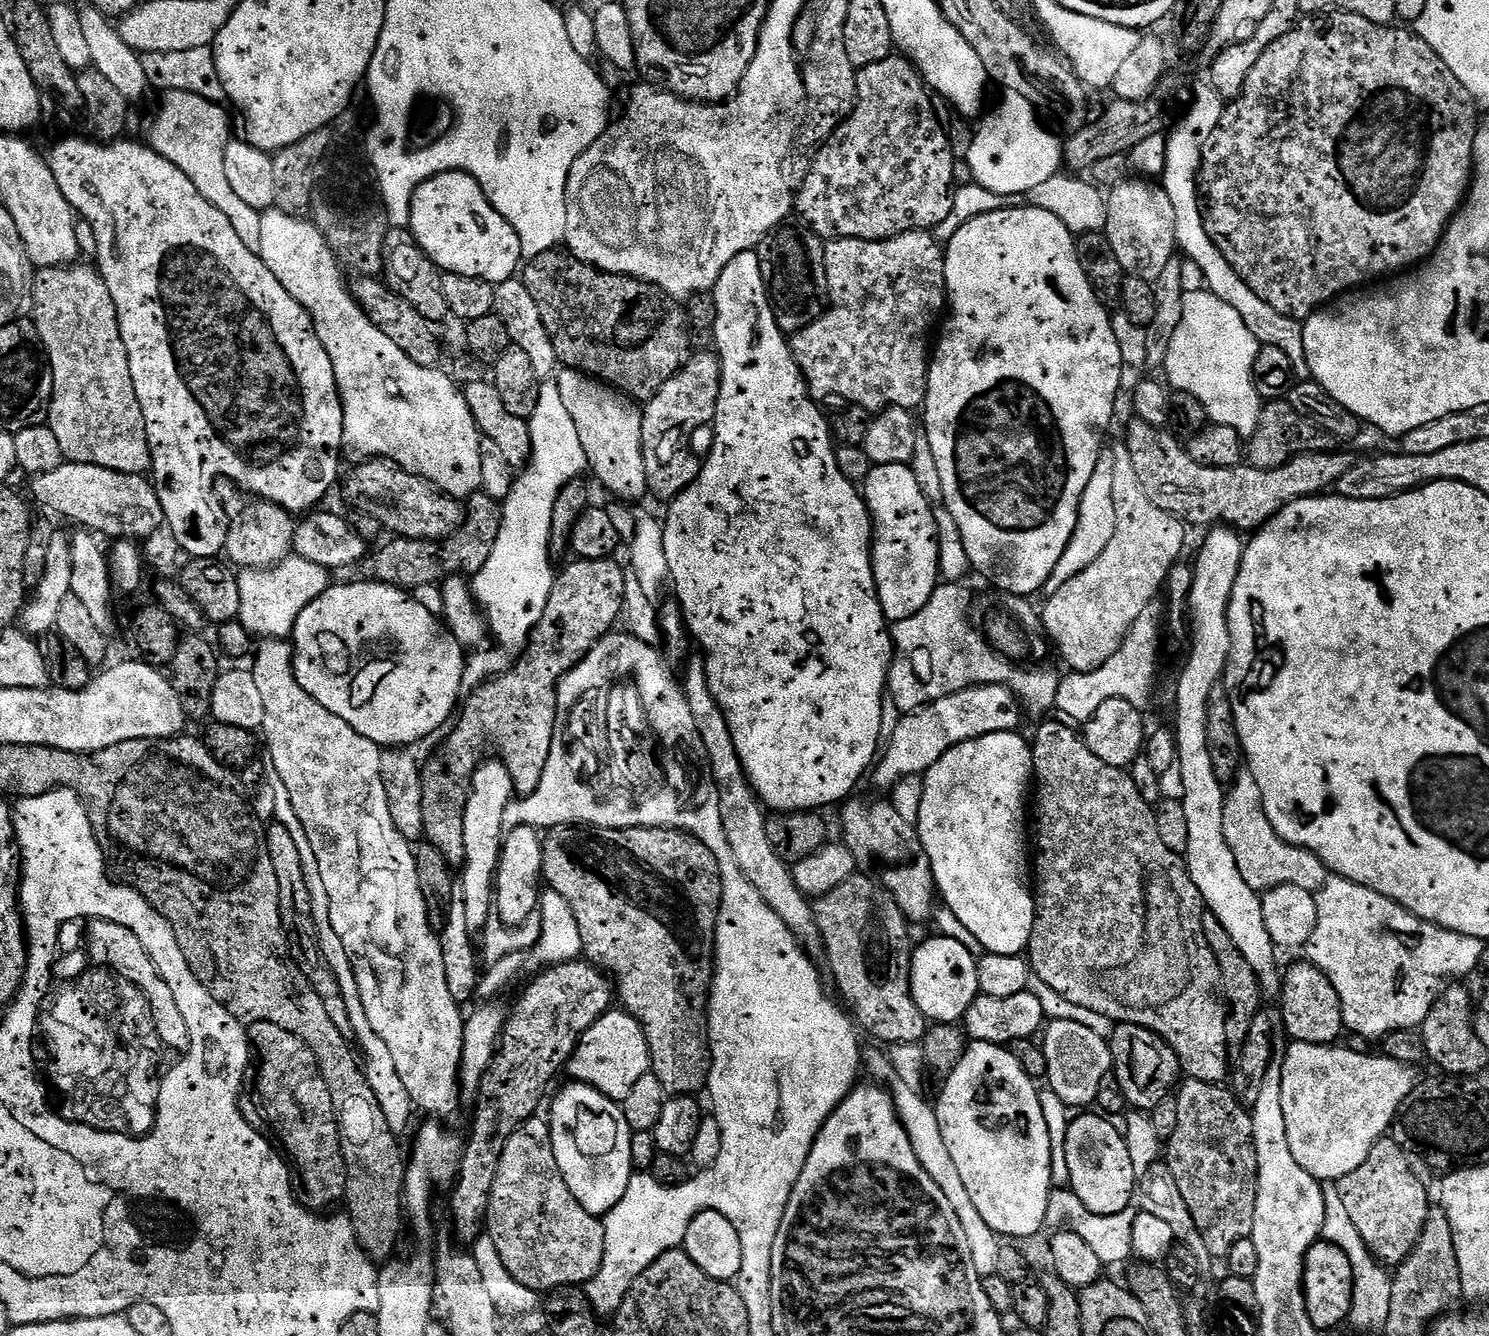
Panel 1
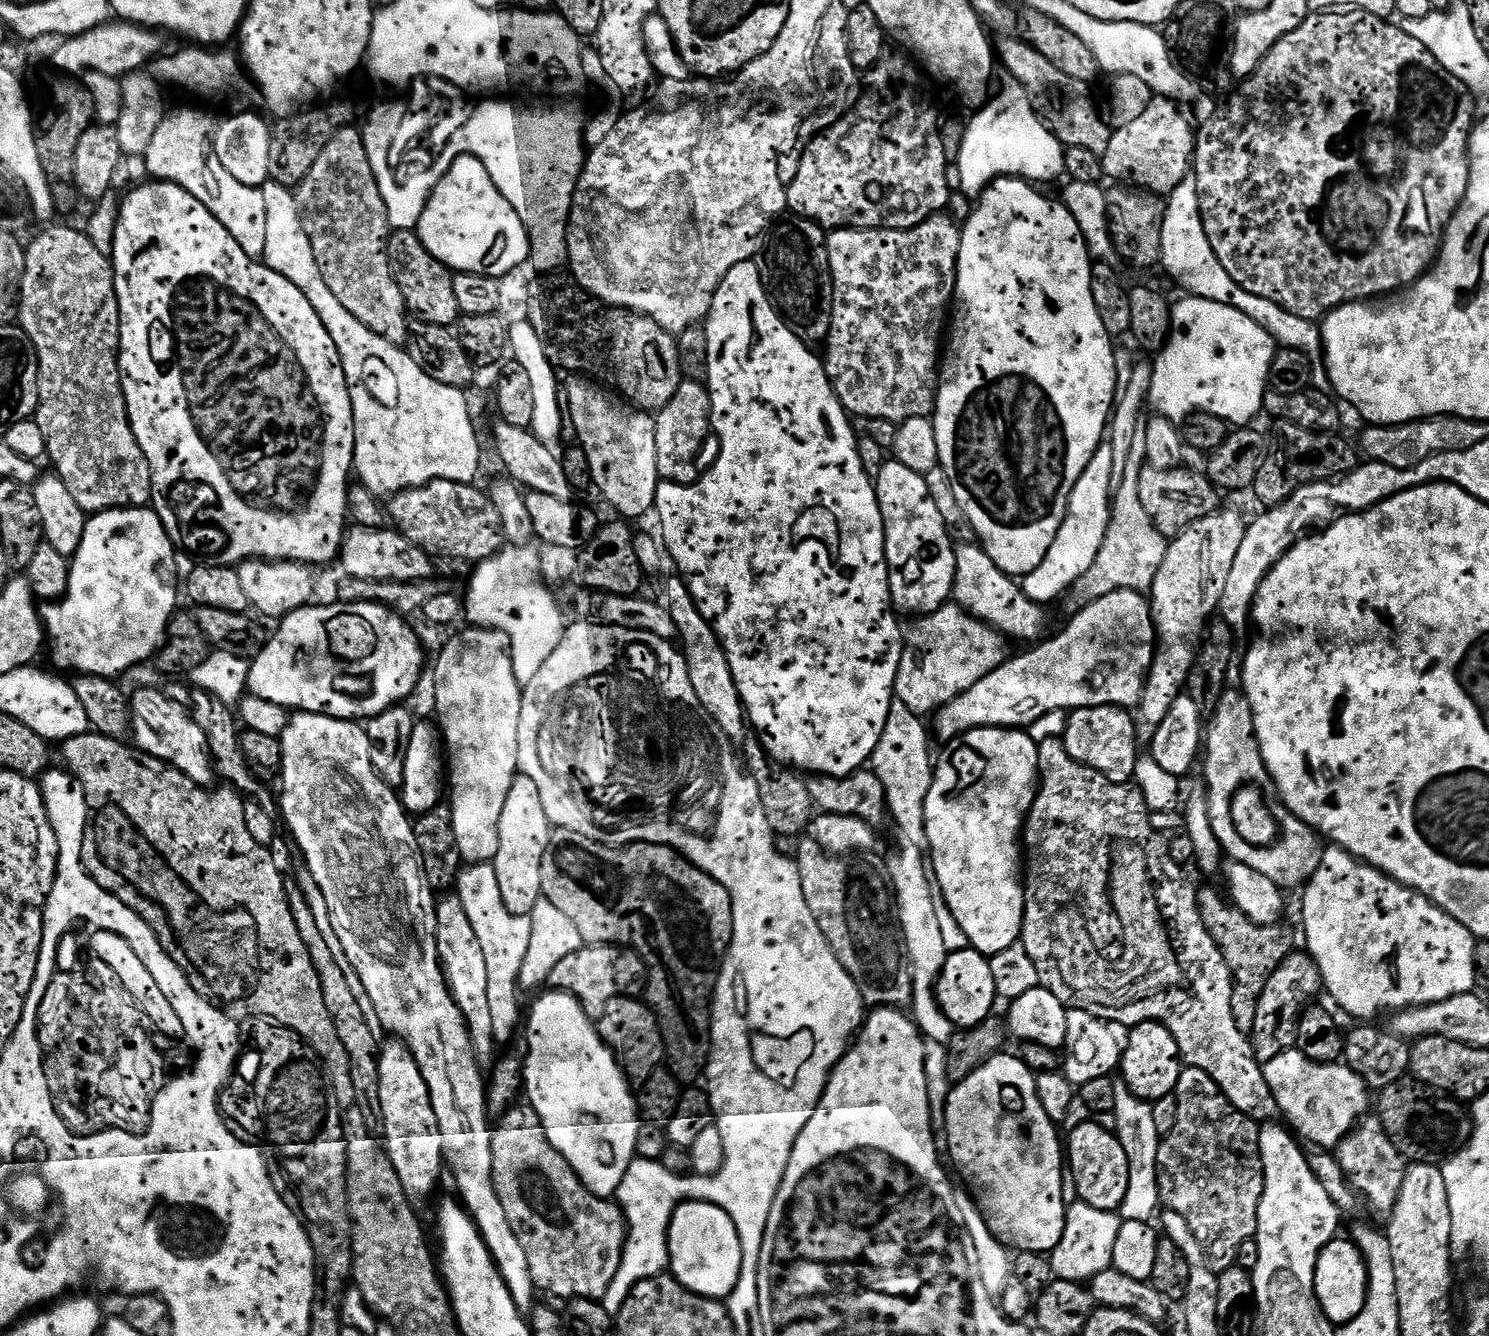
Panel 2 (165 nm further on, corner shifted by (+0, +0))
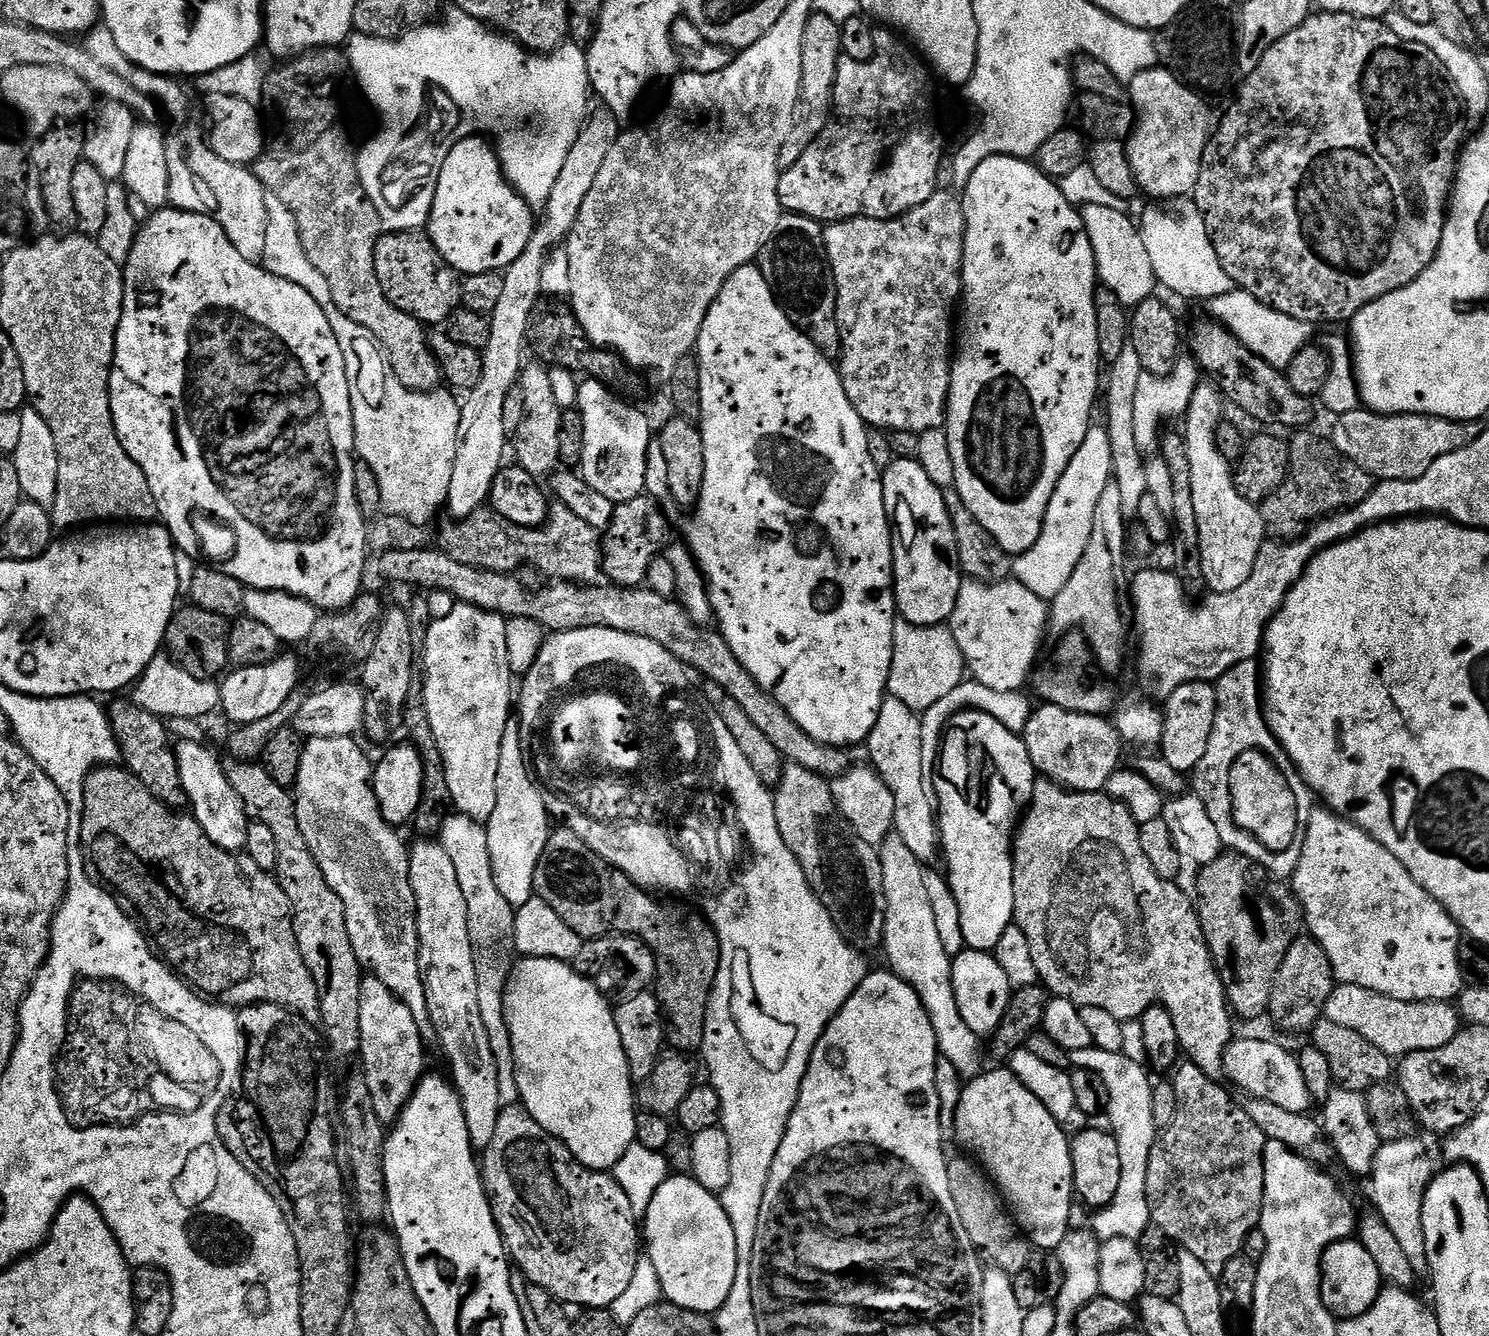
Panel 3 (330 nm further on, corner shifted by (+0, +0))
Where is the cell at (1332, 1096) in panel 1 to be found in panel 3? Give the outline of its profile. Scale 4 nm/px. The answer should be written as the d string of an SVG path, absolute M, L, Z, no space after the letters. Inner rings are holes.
M1233 1039L1226 1051L1224 1051L1224 1076L1232 1079L1242 1091L1253 1100L1265 1100L1274 1106L1282 1106L1287 1112L1309 1111L1308 1107L1314 1104L1310 1090L1306 1086L1306 1078L1302 1078L1300 1061L1295 1055L1292 1056L1280 1044L1271 1044L1268 1040L1240 1040Z

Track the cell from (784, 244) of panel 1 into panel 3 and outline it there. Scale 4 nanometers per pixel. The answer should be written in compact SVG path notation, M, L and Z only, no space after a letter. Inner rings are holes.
M795 214L781 215L778 230L772 235L770 242L766 242L766 246L759 254L758 267L766 282L774 285L780 306L792 323L810 338L810 342L814 342L816 349L826 359L836 362L840 359L840 327L836 317L836 283L828 261L824 229L825 225L818 220Z

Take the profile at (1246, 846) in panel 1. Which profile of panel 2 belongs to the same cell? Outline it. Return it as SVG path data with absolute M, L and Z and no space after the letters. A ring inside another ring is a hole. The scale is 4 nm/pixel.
M1226 690L1222 694L1206 728L1206 751L1202 756L1202 768L1204 764L1203 783L1208 793L1210 824L1214 826L1214 834L1218 838L1223 855L1229 861L1250 866L1250 870L1258 870L1258 874L1266 874L1270 882L1282 889L1303 889L1312 879L1314 870L1318 870L1318 862L1322 862L1324 857L1325 845L1315 830L1306 826L1306 822L1295 816L1276 795L1276 784L1266 770L1266 762L1258 746L1250 702L1244 697L1243 691L1232 691Z

